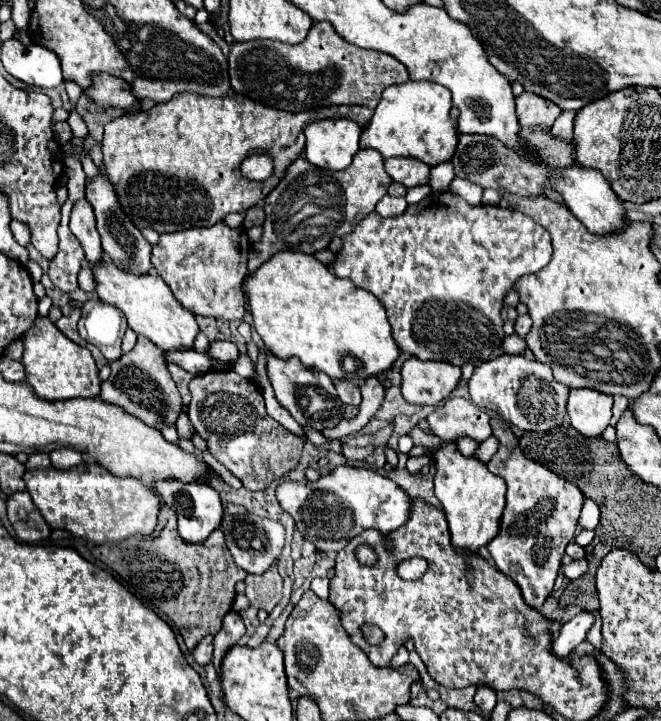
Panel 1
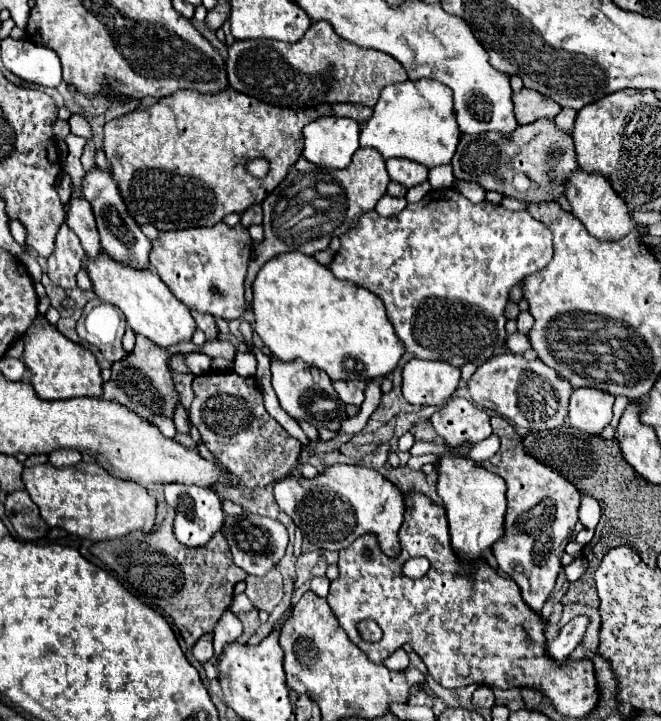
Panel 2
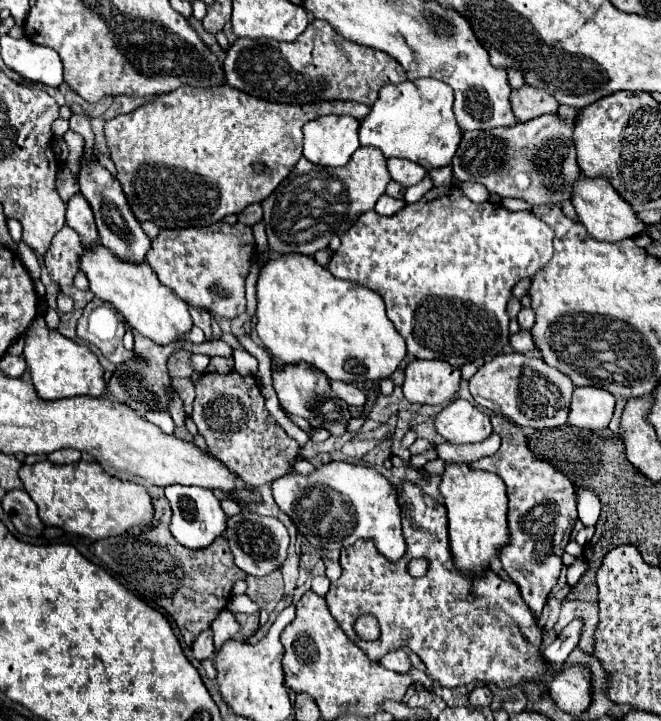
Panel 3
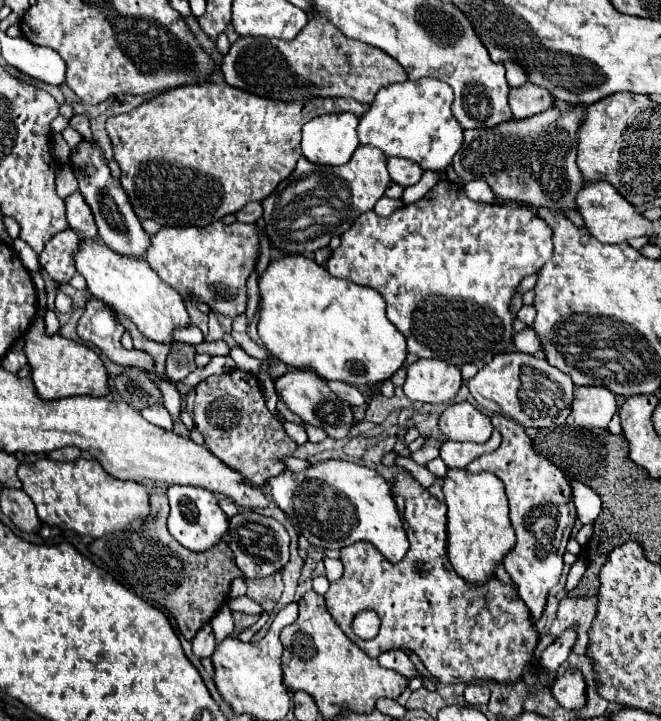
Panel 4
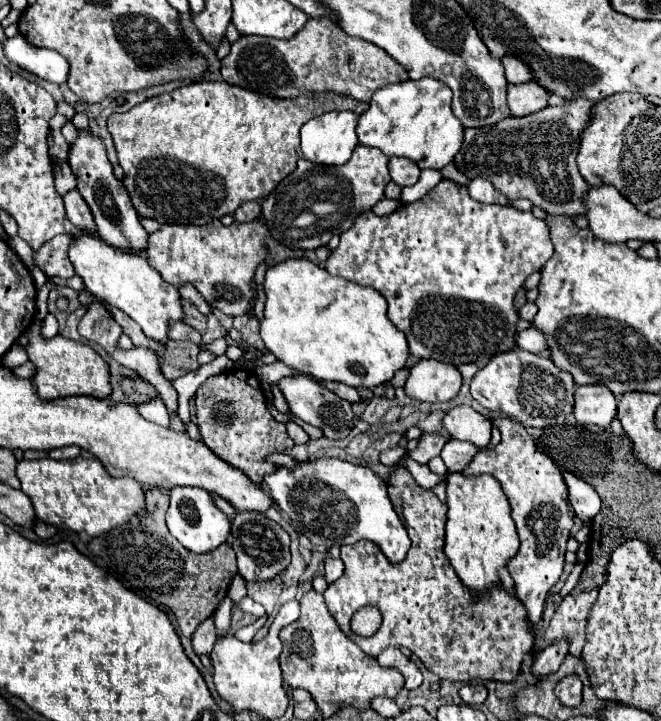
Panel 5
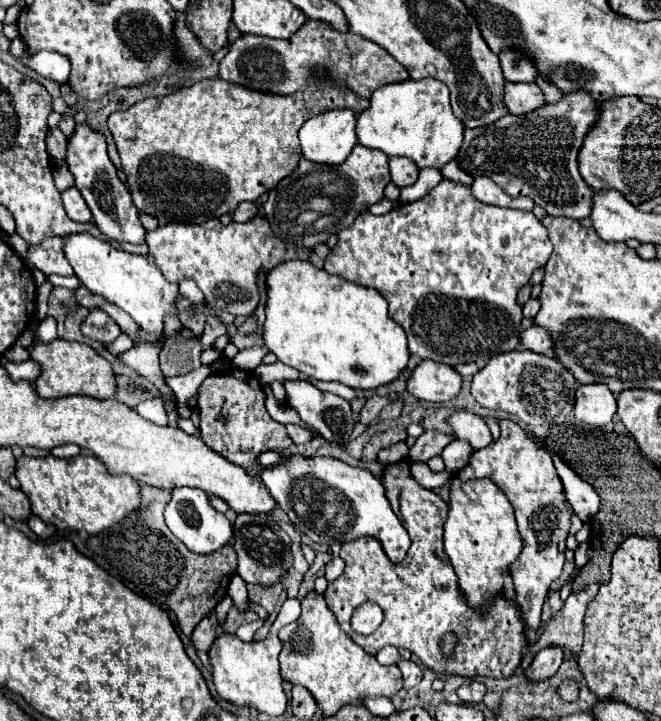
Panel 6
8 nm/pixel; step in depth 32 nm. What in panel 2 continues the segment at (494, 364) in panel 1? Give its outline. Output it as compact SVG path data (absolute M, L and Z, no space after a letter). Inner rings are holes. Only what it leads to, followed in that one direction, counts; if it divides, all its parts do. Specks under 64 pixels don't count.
M500 354L484 362L468 382L472 400L484 410L492 410L518 428L548 430L562 426L568 414L568 400L572 386L560 378L540 358L526 360L522 354Z

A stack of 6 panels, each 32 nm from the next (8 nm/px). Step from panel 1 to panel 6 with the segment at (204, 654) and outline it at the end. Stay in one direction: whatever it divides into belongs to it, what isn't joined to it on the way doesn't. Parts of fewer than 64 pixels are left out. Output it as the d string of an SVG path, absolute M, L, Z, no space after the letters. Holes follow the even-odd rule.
M212 610L210 614L206 614L198 626L194 628L194 632L190 634L190 640L192 644L196 646L196 650L208 650L212 640L216 638L216 630L218 630L218 618L216 618L216 612Z

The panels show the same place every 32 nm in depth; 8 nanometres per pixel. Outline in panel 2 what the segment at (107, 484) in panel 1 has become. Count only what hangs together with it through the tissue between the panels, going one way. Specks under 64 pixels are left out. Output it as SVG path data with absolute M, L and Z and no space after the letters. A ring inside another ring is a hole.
M80 462L70 468L36 464L22 470L22 482L34 504L40 508L42 520L50 528L56 526L74 536L100 542L124 536L136 528L150 530L154 526L156 500L146 492L146 488L132 480L110 476L96 462Z

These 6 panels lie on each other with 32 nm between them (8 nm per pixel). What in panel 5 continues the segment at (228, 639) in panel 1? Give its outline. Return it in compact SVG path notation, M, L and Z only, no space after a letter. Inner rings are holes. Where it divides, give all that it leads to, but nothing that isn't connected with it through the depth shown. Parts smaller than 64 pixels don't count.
M224 598L224 604L220 604L216 608L216 632L218 632L218 638L220 636L226 636L228 632L228 626L230 626L230 608L234 606L234 602L230 598Z

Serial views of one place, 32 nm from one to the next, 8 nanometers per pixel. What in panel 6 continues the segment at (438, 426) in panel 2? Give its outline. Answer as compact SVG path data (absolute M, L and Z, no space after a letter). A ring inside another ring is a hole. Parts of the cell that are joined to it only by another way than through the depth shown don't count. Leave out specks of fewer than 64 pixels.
M458 410L450 416L450 424L454 428L454 434L460 438L460 440L466 440L470 442L470 446L474 450L478 448L484 448L492 442L492 434L488 430L488 426L482 422L480 416L468 412L468 410Z

